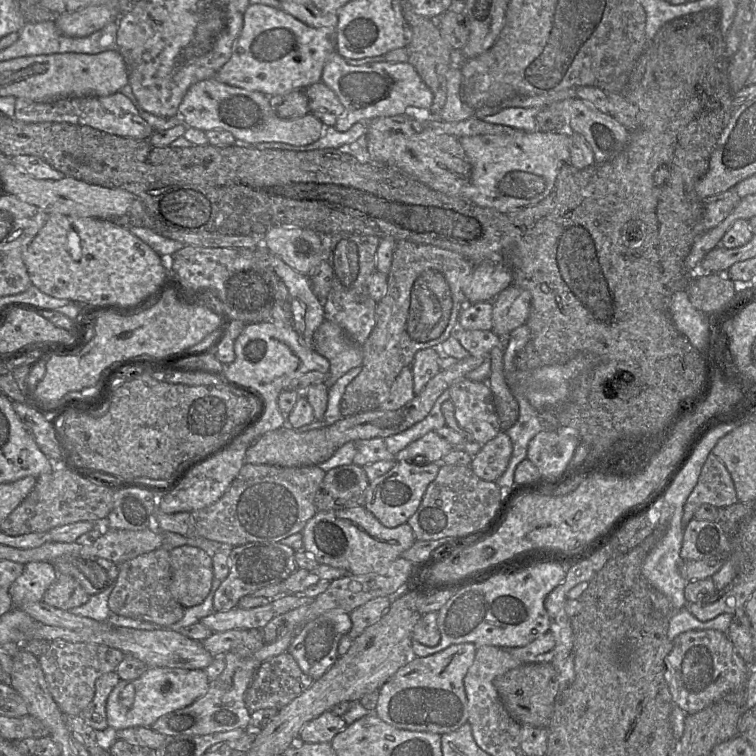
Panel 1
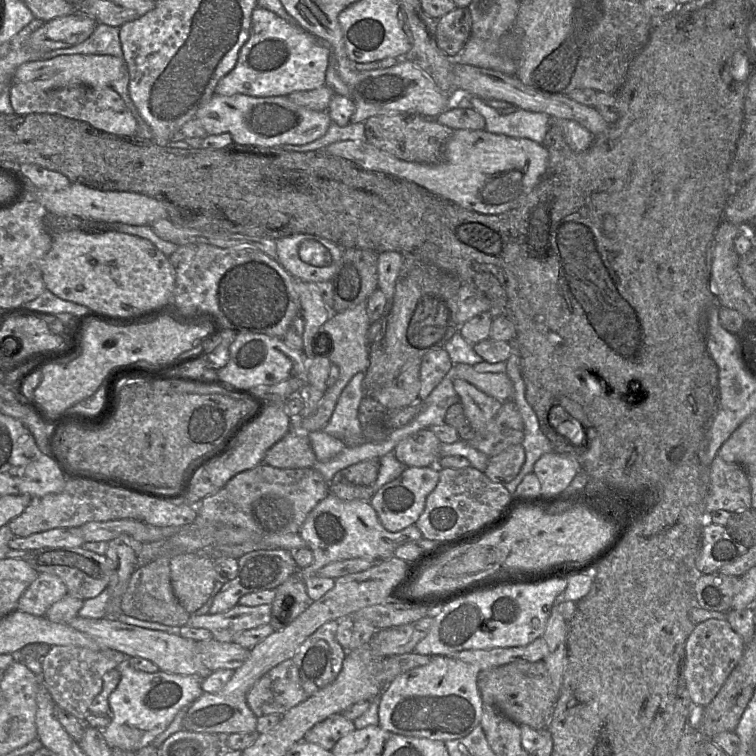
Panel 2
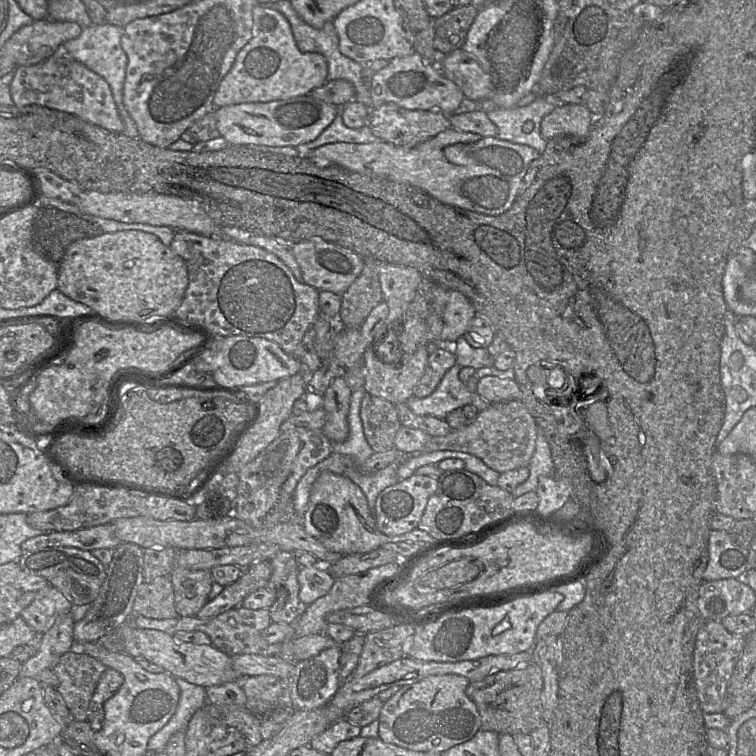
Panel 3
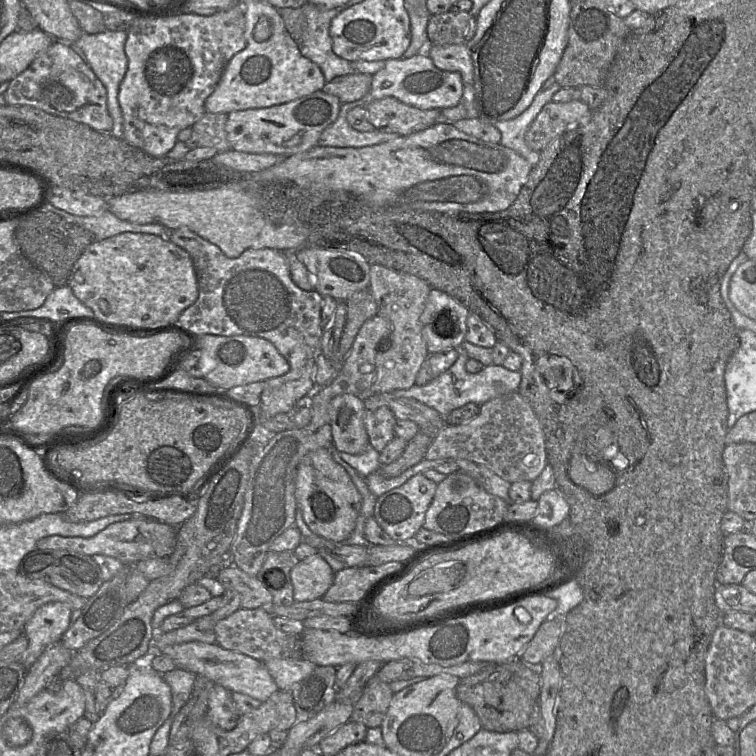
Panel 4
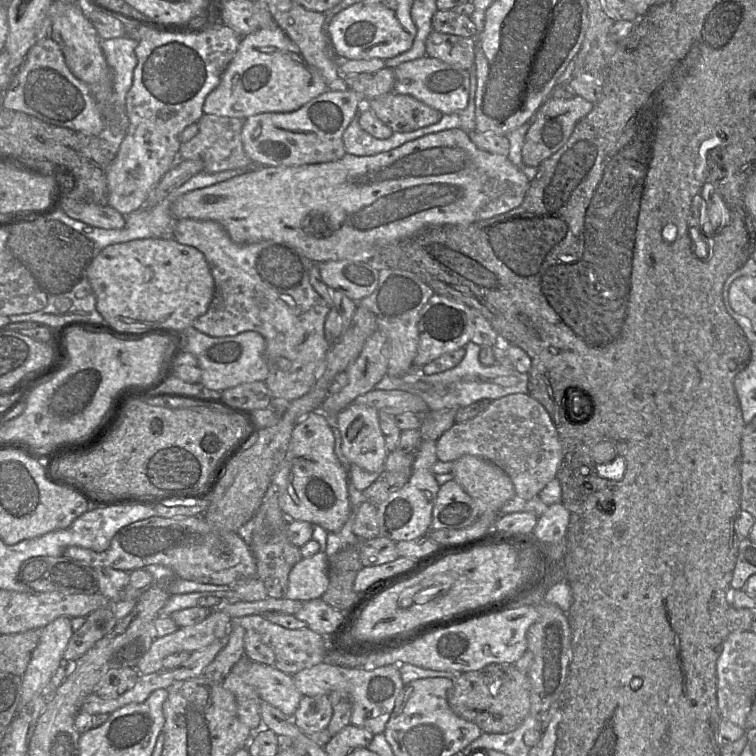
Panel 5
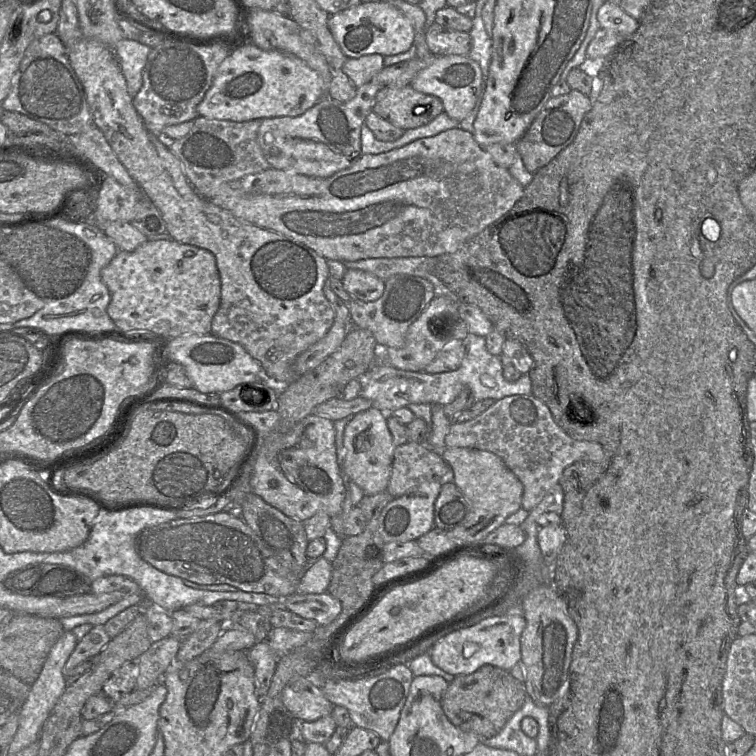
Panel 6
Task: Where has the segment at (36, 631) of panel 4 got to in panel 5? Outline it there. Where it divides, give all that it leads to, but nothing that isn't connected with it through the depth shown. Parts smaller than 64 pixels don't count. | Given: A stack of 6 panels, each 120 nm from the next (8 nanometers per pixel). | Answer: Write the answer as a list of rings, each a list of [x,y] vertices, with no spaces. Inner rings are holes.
[[[60,616],[41,629],[39,643],[22,676],[19,711],[47,691],[73,632],[71,618],[67,616]]]

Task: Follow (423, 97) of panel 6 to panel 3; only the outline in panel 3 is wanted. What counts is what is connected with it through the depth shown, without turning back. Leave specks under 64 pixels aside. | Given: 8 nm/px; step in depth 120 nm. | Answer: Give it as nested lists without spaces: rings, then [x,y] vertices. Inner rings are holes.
[[[388,102],[369,111],[367,126],[380,141],[413,147],[451,127],[448,117],[438,110],[409,110]]]

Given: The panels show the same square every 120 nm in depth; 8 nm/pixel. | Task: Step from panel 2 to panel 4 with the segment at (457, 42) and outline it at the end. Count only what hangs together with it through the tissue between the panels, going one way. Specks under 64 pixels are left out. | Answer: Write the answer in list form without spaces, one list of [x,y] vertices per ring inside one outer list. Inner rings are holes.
[[[448,11],[431,15],[427,35],[432,44],[467,44],[475,34],[476,17],[469,12]]]

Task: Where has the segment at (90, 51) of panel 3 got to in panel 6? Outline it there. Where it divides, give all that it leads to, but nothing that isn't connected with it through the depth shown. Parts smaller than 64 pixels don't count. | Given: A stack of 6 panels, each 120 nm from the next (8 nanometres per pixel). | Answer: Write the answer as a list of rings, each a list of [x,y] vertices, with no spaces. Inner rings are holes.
[[[120,40],[113,48],[113,53],[125,77],[127,90],[134,97],[143,83],[143,68],[146,64],[151,47],[139,41]]]

